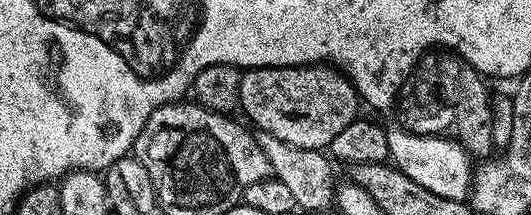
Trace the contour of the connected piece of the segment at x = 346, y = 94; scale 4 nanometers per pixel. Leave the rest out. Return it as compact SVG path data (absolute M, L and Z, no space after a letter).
M294 66L294 67L264 67L264 68L248 68L242 73L243 76L239 80L239 104L243 107L243 112L256 124L255 128L265 134L271 134L275 138L279 138L281 142L291 144L297 148L318 149L322 140L323 143L330 141L331 136L336 128L340 127L344 122L352 119L356 115L355 100L357 104L357 93L351 85L350 80L343 75L342 72L331 66Z

